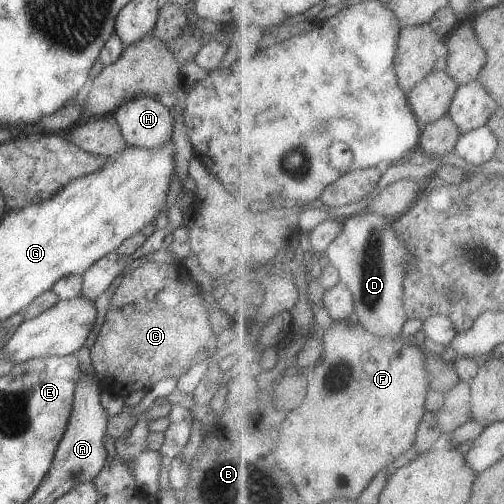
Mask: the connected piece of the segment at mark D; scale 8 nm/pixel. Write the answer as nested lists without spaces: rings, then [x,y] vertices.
[[[363,212],[344,220],[345,231],[334,242],[326,255],[330,259],[330,265],[340,270],[344,284],[350,286],[356,298],[356,321],[358,321],[368,332],[374,336],[386,338],[399,334],[404,330],[404,324],[408,322],[409,316],[406,312],[406,290],[405,283],[410,272],[410,264],[414,260],[408,242],[394,230],[396,218],[382,216],[382,214],[368,214]]]

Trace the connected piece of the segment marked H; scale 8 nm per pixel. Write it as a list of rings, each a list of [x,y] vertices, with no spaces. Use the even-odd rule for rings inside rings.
[[[150,96],[136,97],[111,115],[127,146],[152,150],[170,142],[174,126],[171,104]]]

